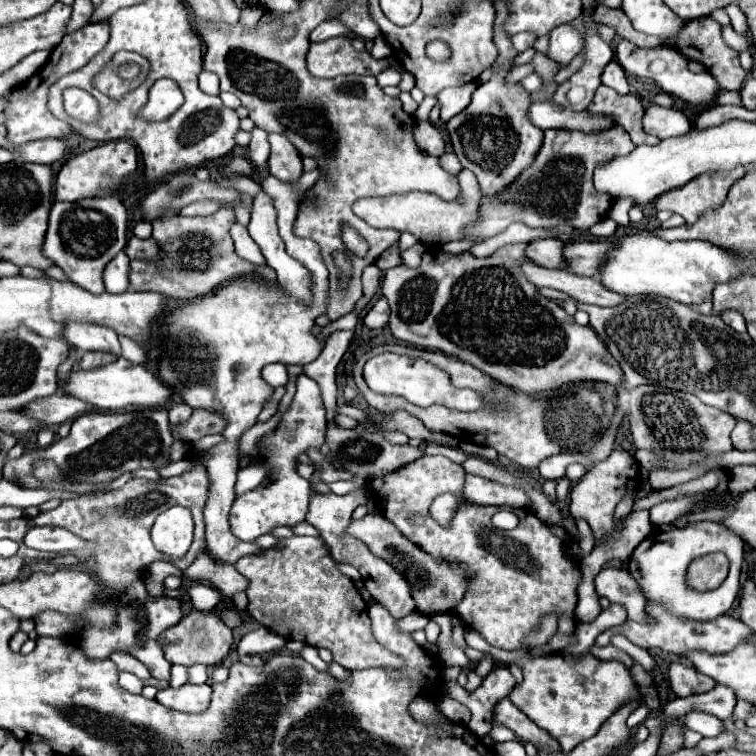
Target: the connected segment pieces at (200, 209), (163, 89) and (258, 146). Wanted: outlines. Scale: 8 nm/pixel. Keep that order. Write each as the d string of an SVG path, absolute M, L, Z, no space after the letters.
M197 201L197 203L191 203L191 205L183 207L179 211L179 215L211 215L213 211L217 211L223 205L227 205L227 203L219 203L219 201Z
M159 79L149 91L147 105L137 113L141 121L163 121L183 105L183 93L171 79Z
M253 129L251 135L253 135L253 139L249 143L247 157L257 167L259 173L265 173L265 169L267 169L267 157L269 157L269 147L263 147L263 129Z

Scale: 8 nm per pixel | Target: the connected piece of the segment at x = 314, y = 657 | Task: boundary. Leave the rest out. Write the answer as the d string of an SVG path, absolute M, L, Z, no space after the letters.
M305 645L300 655L310 664L312 664L318 671L327 671L328 664L325 663L318 655L317 648Z

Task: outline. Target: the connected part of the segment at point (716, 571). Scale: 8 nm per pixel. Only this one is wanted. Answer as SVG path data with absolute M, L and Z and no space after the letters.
M710 553L691 563L687 573L687 584L699 591L714 590L726 579L728 571L727 557L721 553Z

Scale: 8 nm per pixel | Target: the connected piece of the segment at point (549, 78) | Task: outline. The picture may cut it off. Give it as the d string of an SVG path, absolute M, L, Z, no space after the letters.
M535 53L531 65L535 65L535 71L537 71L537 73L541 75L541 79L543 79L545 91L539 93L541 101L553 99L553 93L555 93L557 87L559 87L559 83L555 83L555 75L557 75L557 71L559 71L559 65L557 65L555 61L551 61L551 59L549 59L547 55L543 55L543 53Z

